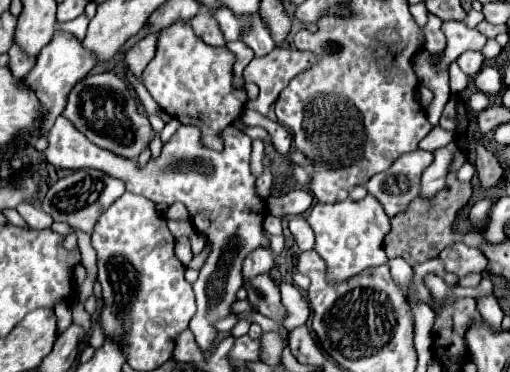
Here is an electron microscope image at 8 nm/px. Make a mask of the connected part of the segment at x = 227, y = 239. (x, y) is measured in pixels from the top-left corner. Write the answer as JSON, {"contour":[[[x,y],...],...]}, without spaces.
{"contour":[[[58,116],[54,126],[50,128],[46,140],[48,148],[44,156],[56,168],[98,168],[124,180],[126,190],[132,194],[142,194],[154,204],[186,204],[190,212],[190,220],[196,226],[196,232],[202,234],[208,242],[212,242],[212,252],[206,264],[200,270],[198,280],[194,282],[196,306],[198,312],[190,320],[190,330],[196,336],[196,342],[204,350],[204,354],[212,348],[216,330],[212,322],[222,320],[230,314],[230,304],[236,300],[236,292],[242,280],[242,262],[252,248],[260,244],[268,244],[264,236],[262,220],[264,220],[264,200],[256,194],[254,176],[250,172],[250,150],[252,140],[238,128],[228,126],[222,132],[224,152],[212,152],[200,144],[200,130],[194,126],[180,126],[178,132],[164,144],[162,154],[156,160],[150,160],[144,168],[136,164],[136,160],[124,160],[120,156],[112,156],[102,148],[96,148],[82,132],[74,128],[70,120]]]}

